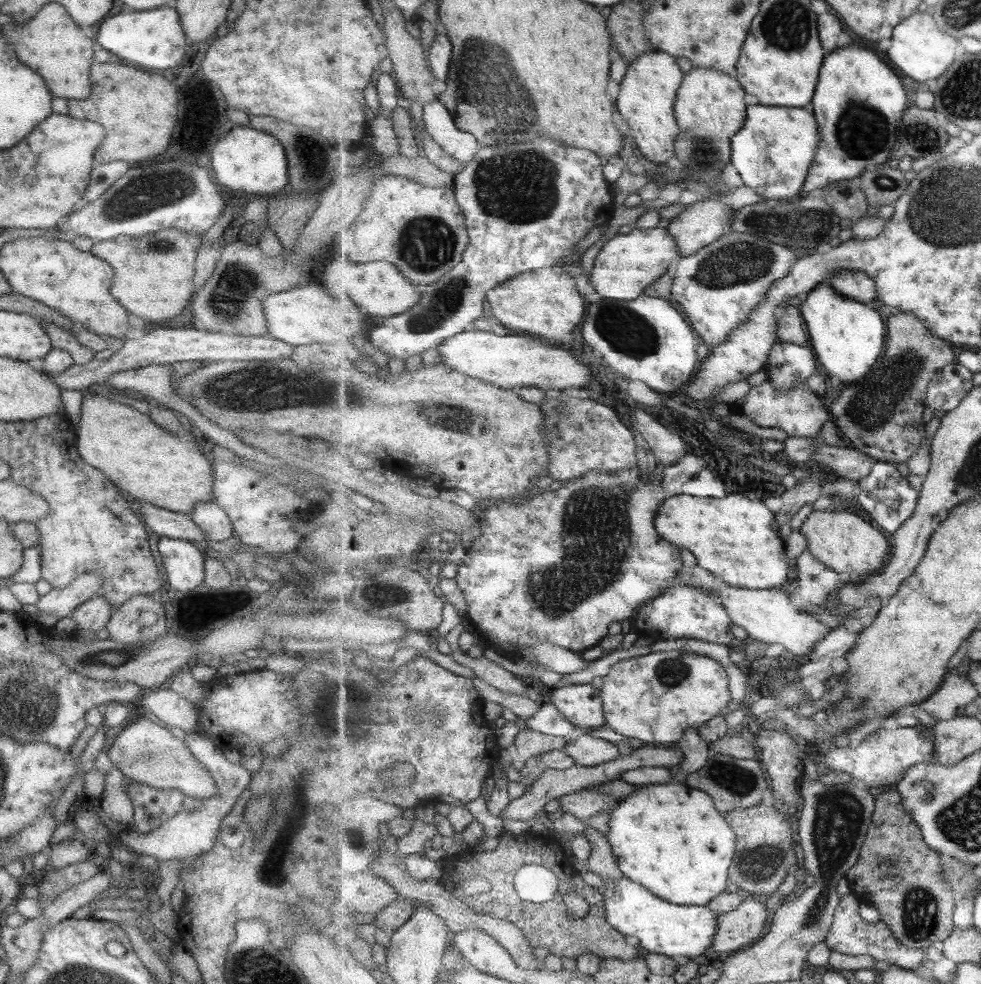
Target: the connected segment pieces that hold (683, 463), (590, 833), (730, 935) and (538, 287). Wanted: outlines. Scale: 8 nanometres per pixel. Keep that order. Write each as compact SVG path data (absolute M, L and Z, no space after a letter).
M686 454L677 464L665 466L664 477L662 478L663 488L673 492L674 495L680 495L681 486L690 479L696 478L703 470L707 470L703 458Z
M588 824L584 834L591 843L591 854L587 864L589 870L600 876L603 881L625 877L619 862L614 857L613 847L607 837Z
M745 895L745 900L737 910L719 914L715 942L713 942L712 948L713 952L721 955L723 952L741 950L743 946L749 946L755 940L759 941L760 938L763 938L765 924L767 924L767 906L765 906L764 899Z
M561 266L541 268L521 273L498 284L487 293L490 314L500 321L511 333L542 337L545 340L567 346L575 328L584 324L588 313L588 300L579 294L577 280Z

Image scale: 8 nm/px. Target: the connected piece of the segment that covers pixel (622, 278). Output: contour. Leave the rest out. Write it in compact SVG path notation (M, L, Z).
M666 228L633 229L625 235L616 235L607 241L601 248L594 262L594 269L589 275L596 292L603 294L605 298L615 298L615 300L637 300L643 295L645 288L651 286L669 270L671 262L681 256L680 248L676 238Z

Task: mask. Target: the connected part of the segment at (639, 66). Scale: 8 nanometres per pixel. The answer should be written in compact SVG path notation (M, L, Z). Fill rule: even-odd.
M650 51L629 65L627 78L621 84L621 98L617 108L625 116L640 154L659 167L676 156L675 138L681 134L676 116L676 100L686 72L677 64L677 58L661 51Z

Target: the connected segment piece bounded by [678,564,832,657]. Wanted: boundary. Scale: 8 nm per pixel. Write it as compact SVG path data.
M698 564L692 567L682 566L678 570L678 580L679 583L708 590L716 594L718 598L722 598L723 605L732 616L734 624L743 628L752 640L761 643L783 644L782 650L788 655L809 657L816 642L826 637L832 630L827 624L812 617L811 612L807 613L803 608L798 608L798 602L791 595L780 591L779 588L757 590L735 588L731 585L723 586L712 572L701 568Z

